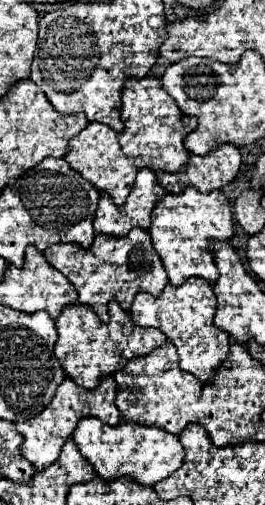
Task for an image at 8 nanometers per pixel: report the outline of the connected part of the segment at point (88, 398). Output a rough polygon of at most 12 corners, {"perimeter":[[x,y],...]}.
{"perimeter":[[70,377],[30,421],[16,423],[36,469],[58,459],[82,417],[118,425],[116,381],[92,391]]}

